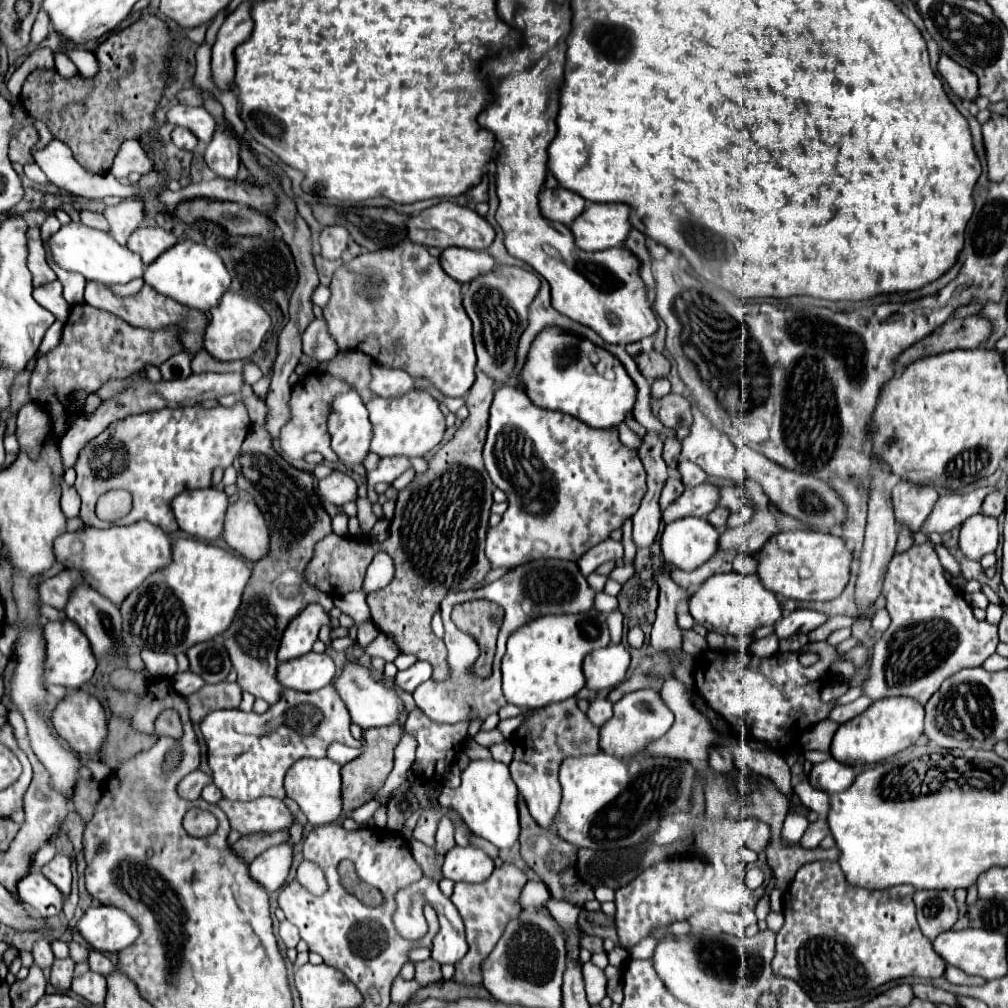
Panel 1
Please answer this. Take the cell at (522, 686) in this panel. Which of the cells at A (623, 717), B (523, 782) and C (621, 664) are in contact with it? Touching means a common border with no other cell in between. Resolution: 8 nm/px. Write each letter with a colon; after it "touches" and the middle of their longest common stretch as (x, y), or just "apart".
A: apart
B: touches (555, 702)
C: touches (583, 660)

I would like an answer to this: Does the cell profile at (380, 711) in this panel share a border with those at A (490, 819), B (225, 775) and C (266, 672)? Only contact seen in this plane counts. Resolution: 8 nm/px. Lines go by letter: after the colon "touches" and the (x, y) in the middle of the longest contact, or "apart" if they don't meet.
A: apart
B: touches (343, 702)
C: apart

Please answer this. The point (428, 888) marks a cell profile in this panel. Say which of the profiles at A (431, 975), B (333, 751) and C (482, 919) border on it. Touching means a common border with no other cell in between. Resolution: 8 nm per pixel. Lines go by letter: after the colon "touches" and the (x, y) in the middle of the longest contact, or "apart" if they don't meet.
A: touches (435, 960)
B: apart
C: touches (464, 928)

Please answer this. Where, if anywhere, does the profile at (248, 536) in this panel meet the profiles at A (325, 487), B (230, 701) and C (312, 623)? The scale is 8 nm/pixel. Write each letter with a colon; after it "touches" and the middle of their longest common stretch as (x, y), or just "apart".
A: apart
B: apart
C: apart

